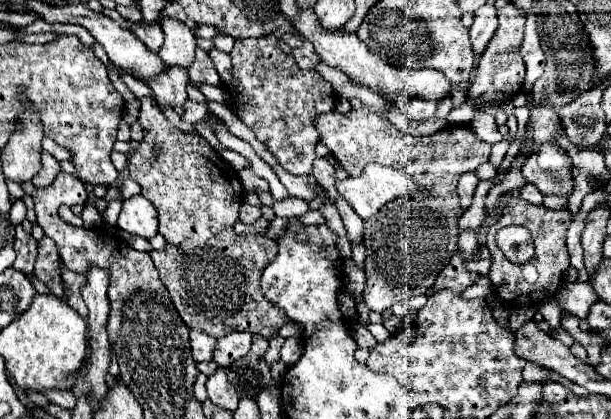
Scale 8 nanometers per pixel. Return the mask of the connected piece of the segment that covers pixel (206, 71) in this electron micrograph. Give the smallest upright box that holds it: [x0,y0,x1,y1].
[188,49,222,85]

